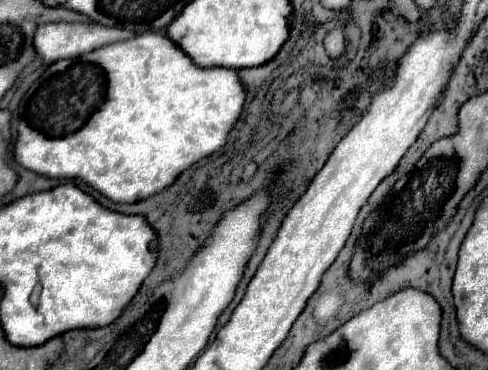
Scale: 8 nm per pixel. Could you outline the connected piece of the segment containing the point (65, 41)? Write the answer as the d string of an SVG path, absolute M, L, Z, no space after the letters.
M44 24L36 30L34 46L38 56L52 64L62 58L76 58L88 54L96 48L128 40L136 36L136 32L128 32L122 28L104 28L100 24Z

